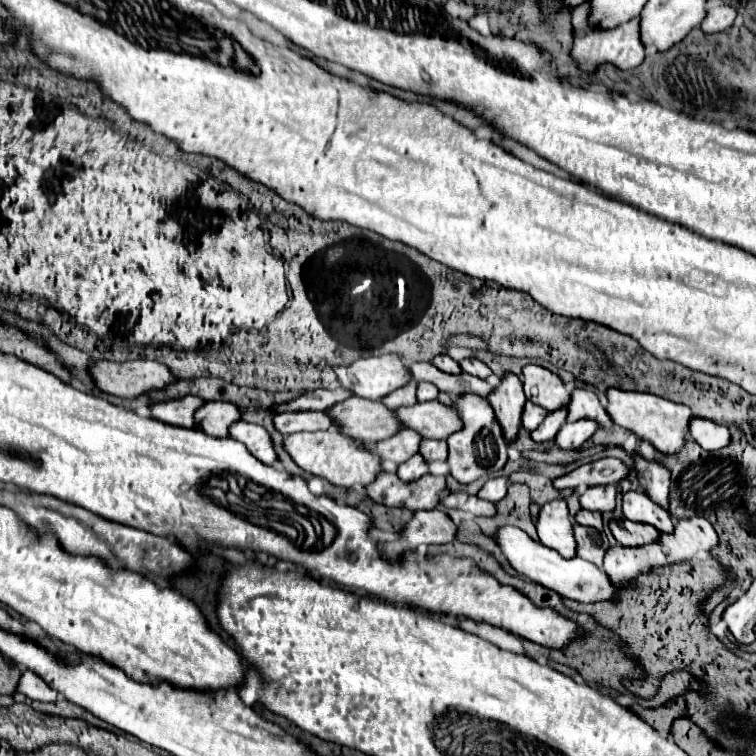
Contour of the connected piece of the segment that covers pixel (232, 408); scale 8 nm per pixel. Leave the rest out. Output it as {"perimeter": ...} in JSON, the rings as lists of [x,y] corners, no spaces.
{"perimeter":[[[206,402],[196,410],[196,428],[214,438],[228,438],[230,426],[240,420],[240,408],[232,402]]]}

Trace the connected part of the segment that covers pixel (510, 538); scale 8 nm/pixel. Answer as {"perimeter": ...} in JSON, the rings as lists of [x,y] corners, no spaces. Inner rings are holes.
{"perimeter":[[[504,526],[498,530],[496,536],[498,546],[502,548],[504,556],[510,560],[510,564],[526,578],[546,586],[548,590],[554,590],[556,594],[560,594],[562,598],[570,598],[576,602],[606,602],[606,600],[616,600],[616,592],[618,588],[612,584],[612,580],[600,570],[596,568],[592,562],[586,562],[582,558],[570,558],[564,560],[560,554],[556,554],[556,550],[550,550],[546,546],[542,546],[540,542],[534,542],[528,534],[524,534],[522,530],[516,530],[516,526]]]}

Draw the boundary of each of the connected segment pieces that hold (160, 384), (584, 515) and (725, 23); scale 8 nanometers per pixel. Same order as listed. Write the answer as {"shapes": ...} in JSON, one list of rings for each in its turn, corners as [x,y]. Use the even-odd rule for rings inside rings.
{"shapes":[[[[98,360],[92,364],[90,372],[100,390],[118,398],[138,398],[150,390],[162,390],[178,380],[166,364],[154,360],[132,360],[120,364]]],[[[580,510],[576,514],[576,522],[582,526],[592,526],[596,530],[602,530],[602,516],[596,512],[588,512],[588,510]]],[[[720,6],[712,12],[712,16],[708,14],[704,18],[704,22],[700,22],[700,30],[704,34],[716,34],[716,32],[722,32],[726,28],[730,28],[736,20],[736,12],[732,10],[732,6]]]]}

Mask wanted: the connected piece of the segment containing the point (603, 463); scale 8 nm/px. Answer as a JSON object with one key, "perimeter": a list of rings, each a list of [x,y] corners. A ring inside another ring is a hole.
{"perimeter":[[[602,458],[590,464],[584,464],[570,474],[556,478],[554,488],[564,490],[564,488],[578,488],[578,486],[606,486],[606,484],[618,484],[624,478],[628,478],[630,468],[616,458]]]}

